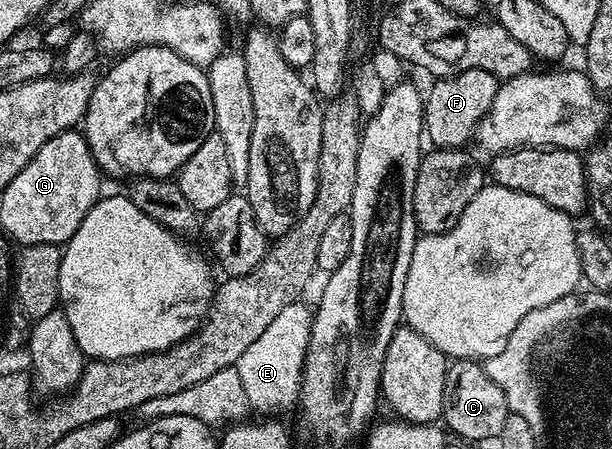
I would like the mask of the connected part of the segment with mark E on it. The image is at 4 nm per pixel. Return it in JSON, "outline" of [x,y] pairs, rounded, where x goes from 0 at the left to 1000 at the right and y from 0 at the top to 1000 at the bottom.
{"outline":[[[485,670],[464,682],[461,693],[454,697],[454,704],[448,706],[448,715],[435,728],[433,739],[395,786],[395,793],[382,811],[405,882],[410,909],[417,918],[420,913],[428,918],[428,924],[458,920],[451,915],[474,904],[479,909],[489,891],[492,831],[497,826],[498,791],[503,784],[511,704],[508,686],[502,686],[495,675],[493,670]]]}

